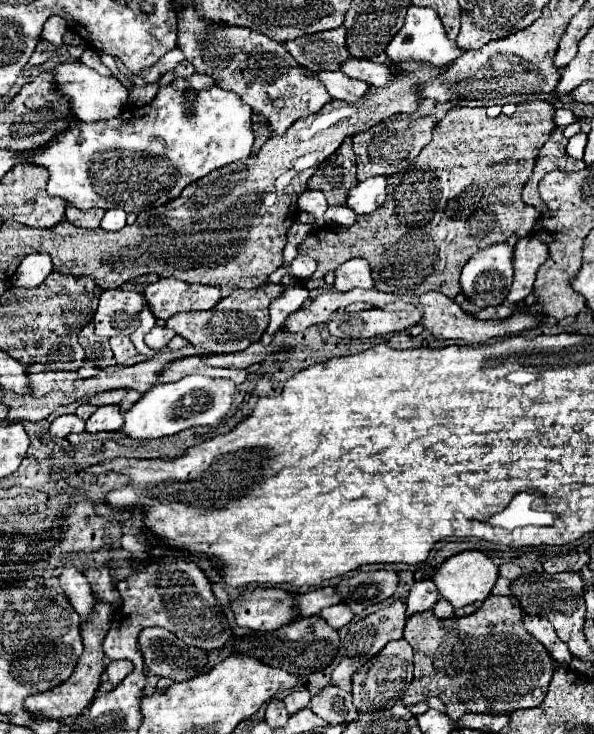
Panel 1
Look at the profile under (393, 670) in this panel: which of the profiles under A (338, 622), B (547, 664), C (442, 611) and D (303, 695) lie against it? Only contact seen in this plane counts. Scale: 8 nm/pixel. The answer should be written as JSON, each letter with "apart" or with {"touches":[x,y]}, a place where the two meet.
{"A":"apart","B":{"touches":[413,665]},"C":"apart","D":"apart"}

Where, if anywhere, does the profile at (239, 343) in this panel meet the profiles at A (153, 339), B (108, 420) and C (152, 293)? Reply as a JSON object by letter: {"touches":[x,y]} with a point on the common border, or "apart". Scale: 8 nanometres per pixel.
{"A":{"touches":[171,329]},"B":"apart","C":{"touches":[194,310]}}

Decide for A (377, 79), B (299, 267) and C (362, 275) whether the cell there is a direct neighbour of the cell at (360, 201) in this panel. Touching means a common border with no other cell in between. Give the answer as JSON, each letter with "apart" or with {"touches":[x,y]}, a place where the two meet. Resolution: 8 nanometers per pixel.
{"A":"apart","B":"apart","C":"apart"}

